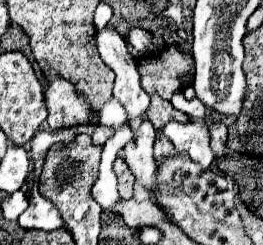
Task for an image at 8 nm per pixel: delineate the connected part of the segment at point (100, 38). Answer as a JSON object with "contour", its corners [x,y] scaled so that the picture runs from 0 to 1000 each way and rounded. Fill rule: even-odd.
{"contour":[[[407,102],[369,135],[369,200],[399,265],[414,265],[445,306],[430,396],[475,437],[483,486],[498,494],[513,478],[551,478],[574,404],[529,347],[529,290],[513,241],[475,192],[475,159],[445,135],[430,102]]]}

